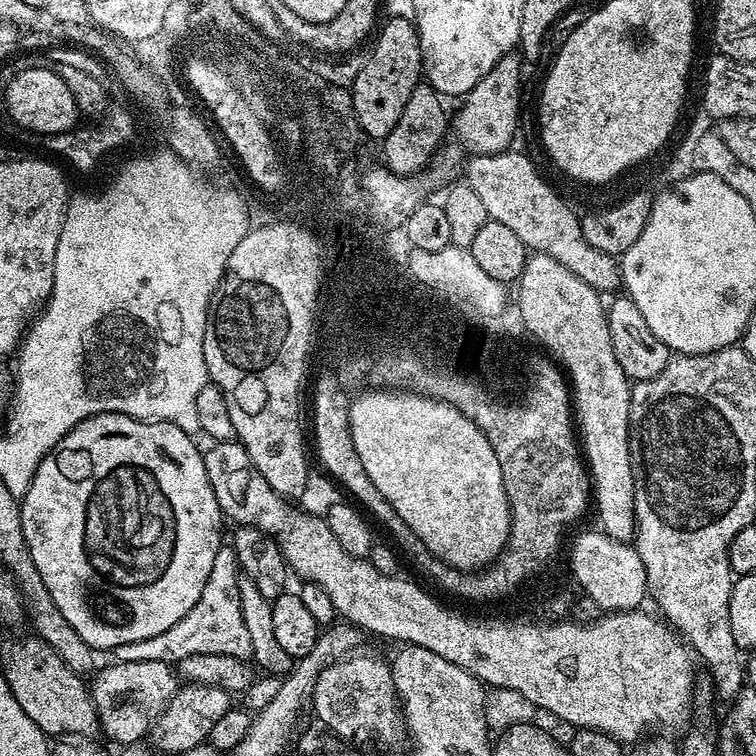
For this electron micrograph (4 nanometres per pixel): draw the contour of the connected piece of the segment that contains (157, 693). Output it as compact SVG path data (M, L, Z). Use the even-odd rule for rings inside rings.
M151 660L112 662L109 668L103 668L90 680L99 731L105 732L116 746L141 743L151 733L152 725L178 690L178 676L173 665L167 660Z

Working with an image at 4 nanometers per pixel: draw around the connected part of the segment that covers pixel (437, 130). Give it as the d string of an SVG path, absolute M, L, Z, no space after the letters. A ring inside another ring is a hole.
M421 82L414 94L410 94L394 130L390 130L390 134L382 141L383 163L390 171L397 172L400 176L415 176L423 173L433 163L441 147L440 139L443 136L445 139L446 129L450 124L450 116L449 113L444 113L443 103L445 104L445 101L440 93L433 90L432 85L427 82Z

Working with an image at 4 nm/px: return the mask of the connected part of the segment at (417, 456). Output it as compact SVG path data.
M367 390L357 398L353 404L347 405L348 410L348 433L352 435L354 450L358 450L358 458L362 458L362 466L374 482L378 494L394 506L398 518L402 518L407 531L418 534L422 542L427 546L434 555L442 562L446 562L450 568L460 568L464 572L475 572L483 570L498 559L501 552L508 544L508 535L511 526L511 508L508 505L506 490L503 488L502 469L499 466L498 457L494 454L494 449L490 442L478 426L471 420L464 417L458 409L452 408L445 401L437 400L433 396L417 394L409 390Z

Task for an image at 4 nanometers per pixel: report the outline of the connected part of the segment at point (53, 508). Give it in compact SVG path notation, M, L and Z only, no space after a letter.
M107 412L91 416L82 421L70 434L66 434L57 442L51 452L47 452L26 490L19 501L22 518L22 534L26 538L26 546L30 550L30 558L34 558L34 566L38 566L38 574L42 574L42 582L46 582L46 590L50 590L50 598L54 598L54 606L62 610L62 618L78 630L82 642L97 650L115 650L118 646L130 642L142 642L146 638L154 638L170 626L174 626L190 610L194 610L194 602L202 598L202 586L206 586L206 578L210 578L210 566L214 566L214 554L222 546L220 540L220 520L222 513L218 506L218 498L214 498L214 490L210 486L210 478L206 478L204 452L196 449L191 435L174 426L169 420L136 420L132 416L124 416L121 412Z

